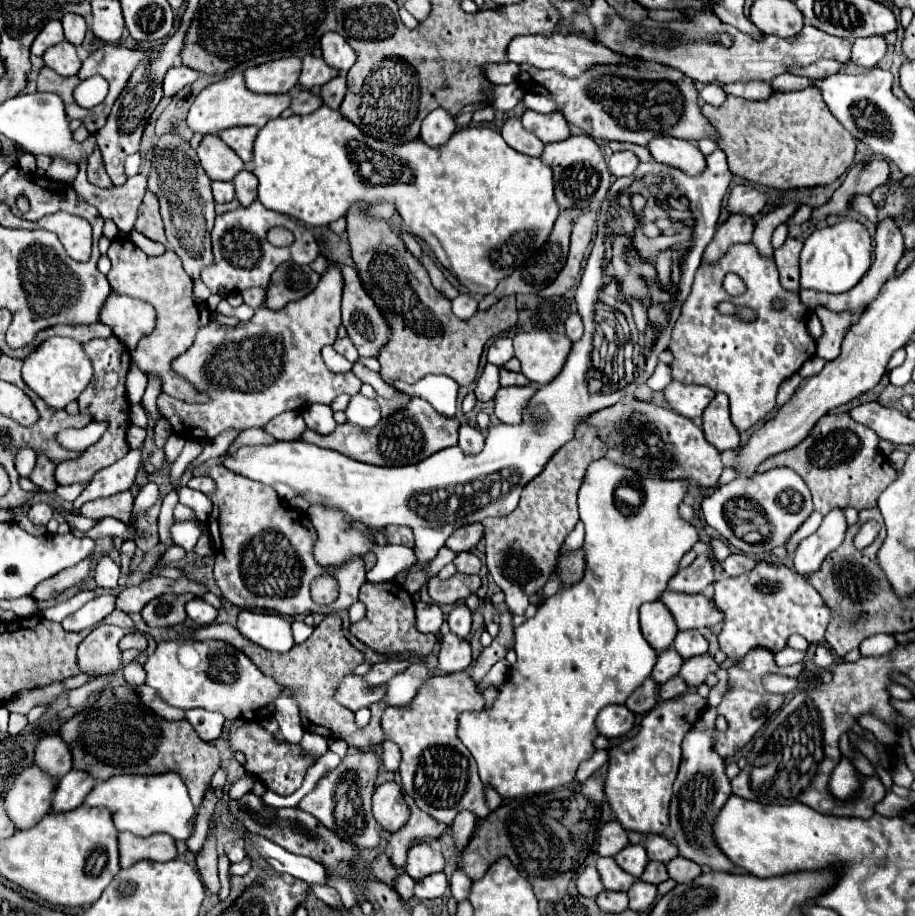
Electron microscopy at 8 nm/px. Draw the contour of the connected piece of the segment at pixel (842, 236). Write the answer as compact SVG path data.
M845 218L835 226L815 230L801 250L801 286L817 292L841 294L851 290L871 266L871 236L863 224Z

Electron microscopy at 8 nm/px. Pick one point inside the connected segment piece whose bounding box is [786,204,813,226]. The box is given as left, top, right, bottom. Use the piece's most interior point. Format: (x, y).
(803, 214)

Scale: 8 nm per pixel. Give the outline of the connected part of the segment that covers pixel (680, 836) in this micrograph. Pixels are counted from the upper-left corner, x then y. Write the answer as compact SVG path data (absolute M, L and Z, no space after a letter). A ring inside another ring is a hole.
M689 730L683 738L683 760L679 766L677 780L673 784L673 798L669 810L669 826L673 832L673 842L683 858L697 862L699 866L709 866L715 872L735 872L735 864L721 852L713 836L713 824L725 802L729 800L731 784L725 776L725 762L713 750L713 740L703 730Z

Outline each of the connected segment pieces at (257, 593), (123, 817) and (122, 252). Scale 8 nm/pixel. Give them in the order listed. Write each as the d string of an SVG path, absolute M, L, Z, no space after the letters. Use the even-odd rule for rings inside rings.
M213 466L209 476L217 482L217 492L211 496L213 512L207 520L209 536L213 538L215 553L215 582L221 590L221 596L239 608L259 608L259 610L275 610L281 616L297 616L297 614L335 614L339 610L347 610L357 602L359 588L365 582L365 562L361 558L349 558L341 566L333 568L331 572L339 580L339 598L331 606L319 606L309 596L309 584L315 576L327 572L319 562L313 558L313 546L317 542L317 530L309 522L307 514L301 514L281 502L273 488L253 482L241 474L227 470L225 466Z
M173 772L157 774L157 776L117 776L117 778L109 778L107 782L95 784L95 788L85 796L83 804L107 808L111 812L113 824L119 832L127 830L135 836L151 836L151 834L157 834L157 832L167 832L175 840L187 840L193 834L193 830L189 828L189 820L193 820L195 808L191 804L191 798L189 798L189 792L187 792L185 784Z
M115 238L107 252L111 260L111 272L107 274L111 288L117 294L125 294L131 298L139 298L149 302L157 312L157 326L155 330L141 338L139 346L131 352L133 364L143 374L155 374L161 380L161 390L169 396L187 400L187 402L205 402L203 394L197 394L189 382L185 382L181 376L173 374L171 360L183 354L195 340L195 334L201 328L201 314L195 304L193 296L193 280L185 274L181 260L173 250L167 250L161 256L147 256L141 248L137 248L129 238Z

